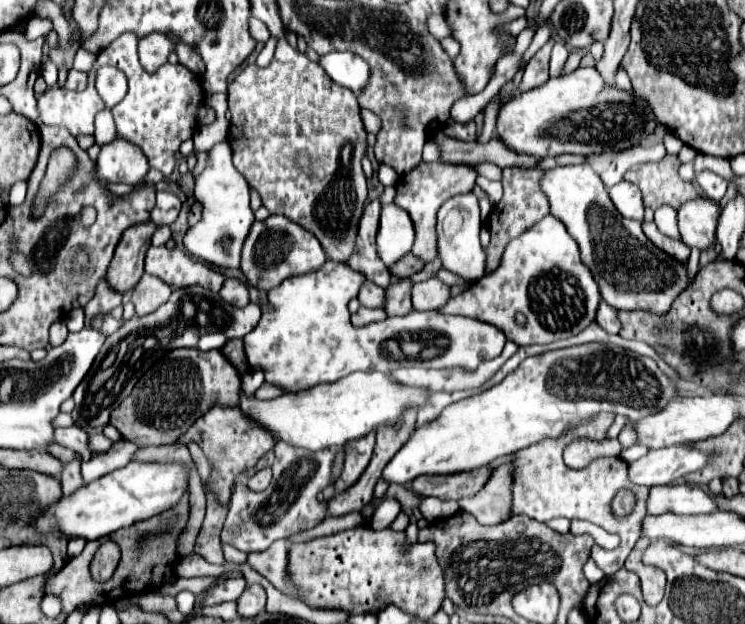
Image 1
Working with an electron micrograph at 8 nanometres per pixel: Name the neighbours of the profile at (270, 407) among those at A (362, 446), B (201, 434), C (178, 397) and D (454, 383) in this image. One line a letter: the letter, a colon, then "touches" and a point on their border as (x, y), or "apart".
A: touches (359, 438)
B: touches (256, 424)
C: touches (239, 397)
D: touches (409, 384)

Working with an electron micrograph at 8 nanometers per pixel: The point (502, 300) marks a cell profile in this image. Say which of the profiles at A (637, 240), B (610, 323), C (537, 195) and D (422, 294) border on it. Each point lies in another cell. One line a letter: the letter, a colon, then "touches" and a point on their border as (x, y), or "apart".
A: touches (579, 252)
B: touches (597, 308)
C: touches (514, 238)
D: touches (444, 303)

